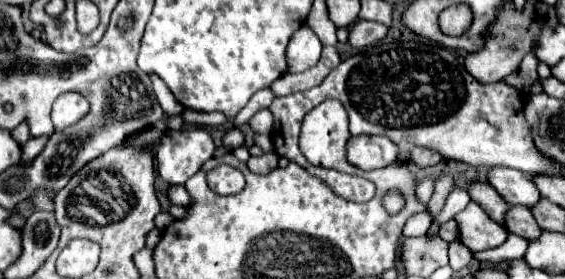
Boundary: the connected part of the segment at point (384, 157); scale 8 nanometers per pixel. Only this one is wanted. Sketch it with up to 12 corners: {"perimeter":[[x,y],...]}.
{"perimeter":[[353,136],[347,156],[361,170],[395,164],[387,136]]}

